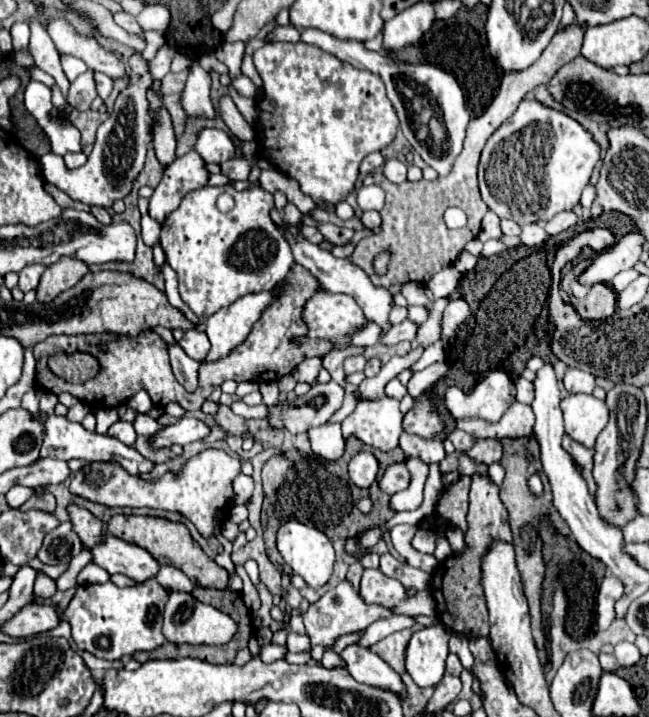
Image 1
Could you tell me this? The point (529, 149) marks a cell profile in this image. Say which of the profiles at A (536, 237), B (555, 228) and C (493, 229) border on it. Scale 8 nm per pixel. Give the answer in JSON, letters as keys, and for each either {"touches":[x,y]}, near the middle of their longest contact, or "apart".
{"A":{"touches":[532,223]},"B":{"touches":[557,213]},"C":{"touches":[495,213]}}

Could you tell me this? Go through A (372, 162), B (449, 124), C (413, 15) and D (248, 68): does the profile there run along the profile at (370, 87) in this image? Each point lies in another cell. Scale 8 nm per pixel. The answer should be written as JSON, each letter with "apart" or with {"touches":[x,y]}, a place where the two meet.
{"A":{"touches":[363,160]},"B":{"touches":[361,69]},"C":"apart","D":{"touches":[259,77]}}

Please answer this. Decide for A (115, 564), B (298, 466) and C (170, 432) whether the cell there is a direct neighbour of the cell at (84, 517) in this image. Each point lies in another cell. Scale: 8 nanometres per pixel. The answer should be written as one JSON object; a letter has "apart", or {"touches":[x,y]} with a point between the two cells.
{"A":{"touches":[98,541]},"B":"apart","C":"apart"}

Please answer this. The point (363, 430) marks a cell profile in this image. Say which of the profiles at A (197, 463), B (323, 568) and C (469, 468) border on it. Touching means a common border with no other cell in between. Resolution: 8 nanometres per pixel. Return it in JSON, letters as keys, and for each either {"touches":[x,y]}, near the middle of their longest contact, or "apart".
{"A":"apart","B":"apart","C":"apart"}

